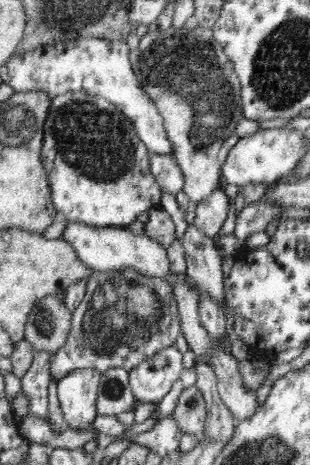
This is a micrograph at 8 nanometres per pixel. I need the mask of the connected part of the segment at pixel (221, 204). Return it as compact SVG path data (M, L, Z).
M220 189L212 192L202 203L196 206L194 225L206 237L214 237L221 230L229 212L229 198Z

